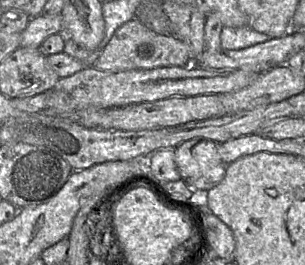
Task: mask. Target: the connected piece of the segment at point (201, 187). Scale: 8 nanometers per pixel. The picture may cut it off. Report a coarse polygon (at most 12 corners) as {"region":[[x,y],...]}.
{"region":[[195,138],[174,150],[181,179],[201,195],[223,180],[218,143]]}

